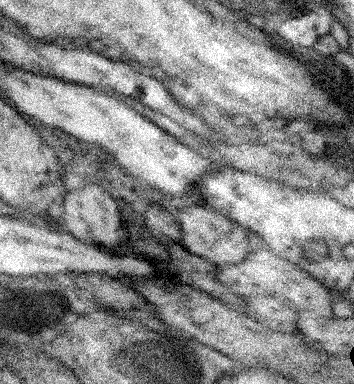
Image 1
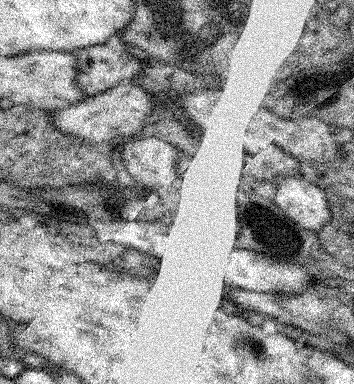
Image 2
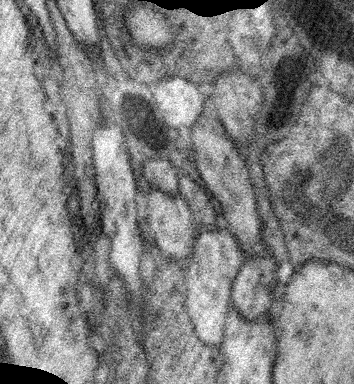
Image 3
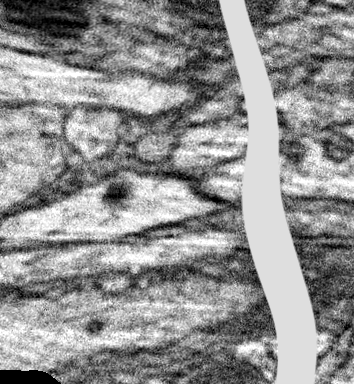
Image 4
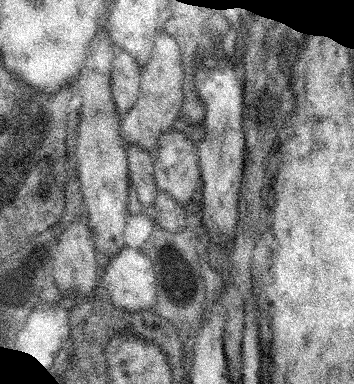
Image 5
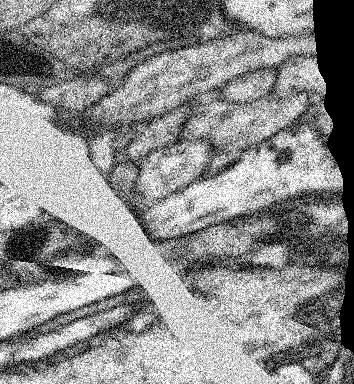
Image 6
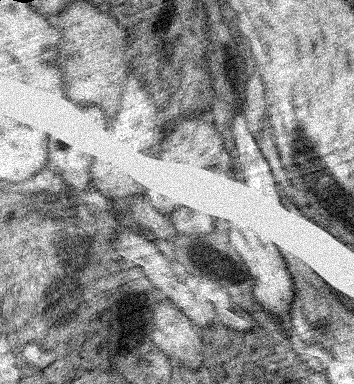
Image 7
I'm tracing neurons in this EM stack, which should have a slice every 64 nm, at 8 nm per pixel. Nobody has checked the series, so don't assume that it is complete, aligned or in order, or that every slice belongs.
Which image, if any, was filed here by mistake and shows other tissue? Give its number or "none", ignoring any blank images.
none

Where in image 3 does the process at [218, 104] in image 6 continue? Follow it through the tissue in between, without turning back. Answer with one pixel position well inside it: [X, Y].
[216, 258]

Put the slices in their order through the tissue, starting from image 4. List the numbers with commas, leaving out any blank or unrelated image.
4, 1, 6, 5, 3, 2, 7

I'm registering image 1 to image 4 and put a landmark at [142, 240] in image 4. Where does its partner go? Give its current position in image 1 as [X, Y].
[165, 121]

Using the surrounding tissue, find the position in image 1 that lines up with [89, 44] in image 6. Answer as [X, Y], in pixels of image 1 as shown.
[102, 325]

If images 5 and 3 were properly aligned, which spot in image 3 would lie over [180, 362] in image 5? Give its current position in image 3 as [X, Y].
[120, 49]

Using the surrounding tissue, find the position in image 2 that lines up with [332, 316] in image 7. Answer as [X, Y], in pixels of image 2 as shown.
[333, 334]

